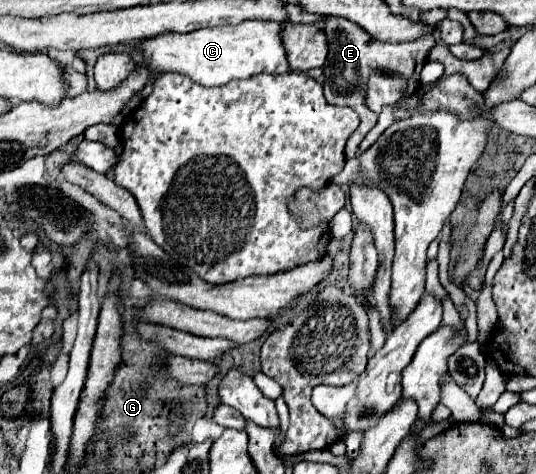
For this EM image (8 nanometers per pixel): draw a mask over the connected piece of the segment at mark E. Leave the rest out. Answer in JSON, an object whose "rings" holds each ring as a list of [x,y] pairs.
{"rings":[[[329,16],[325,20],[325,34],[327,34],[327,44],[329,44],[329,56],[325,62],[325,80],[323,80],[325,98],[331,104],[353,108],[361,118],[359,128],[347,140],[347,158],[355,158],[361,140],[377,124],[377,114],[373,114],[373,110],[369,110],[365,106],[365,82],[375,72],[377,74],[379,72],[395,74],[399,78],[405,78],[405,84],[407,84],[405,94],[415,92],[419,86],[419,72],[427,60],[427,52],[435,44],[435,36],[423,36],[423,38],[417,38],[411,42],[389,44],[389,42],[381,42],[381,40],[369,36],[361,26],[349,22],[345,18],[337,18],[337,16]]]}

